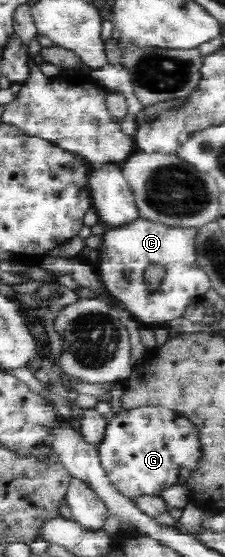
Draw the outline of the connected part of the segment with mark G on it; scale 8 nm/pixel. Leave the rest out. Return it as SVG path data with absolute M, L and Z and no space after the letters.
M140 406L121 410L106 424L106 438L98 446L100 464L116 490L128 498L149 494L159 496L173 485L184 485L201 456L198 432L192 423L167 408Z

